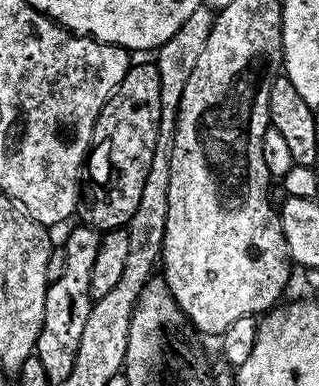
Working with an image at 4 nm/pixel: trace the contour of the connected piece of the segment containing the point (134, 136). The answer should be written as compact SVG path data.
M133 62L126 77L116 86L116 92L106 101L92 126L92 145L82 172L82 198L78 219L85 227L101 233L127 228L138 201L142 198L142 185L150 173L154 145L158 141L161 88L155 62Z

